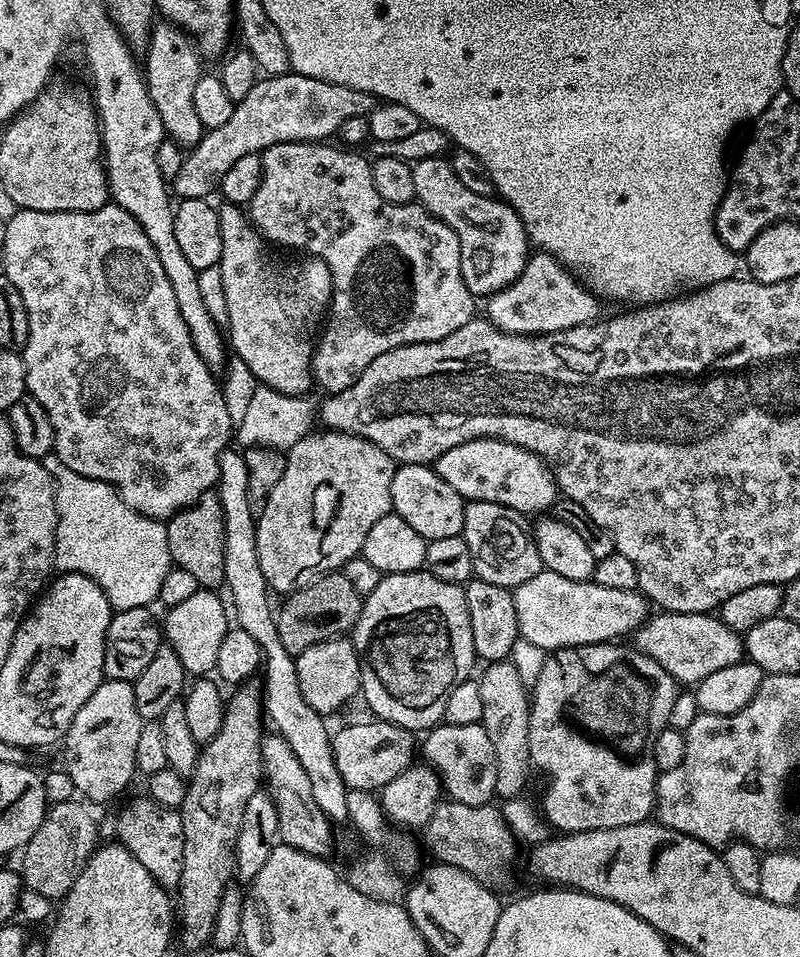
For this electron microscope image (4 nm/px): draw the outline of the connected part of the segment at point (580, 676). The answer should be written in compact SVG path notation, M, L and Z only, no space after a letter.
M624 642L606 644L583 644L580 648L558 648L549 651L544 657L541 673L530 688L530 758L532 767L538 773L549 772L552 781L544 788L544 812L542 816L557 833L593 832L614 826L630 826L649 819L656 811L656 781L658 769L652 757L652 744L658 734L668 727L670 709L674 707L678 695L678 682L654 658L650 658L635 646L627 648Z

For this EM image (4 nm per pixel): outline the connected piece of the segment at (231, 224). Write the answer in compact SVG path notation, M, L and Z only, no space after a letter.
M229 203L223 207L219 209L222 226L219 267L228 311L227 343L263 387L291 396L305 395L314 384L312 353L316 351L318 329L332 303L330 270L324 260L296 258L300 260L276 272L268 257L269 245L253 228L245 209Z

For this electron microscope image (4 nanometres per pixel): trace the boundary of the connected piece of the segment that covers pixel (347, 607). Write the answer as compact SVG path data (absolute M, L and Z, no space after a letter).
M343 571L329 572L327 576L319 576L304 588L291 593L284 605L279 605L275 613L278 638L282 638L282 646L292 656L302 650L314 646L323 640L335 640L351 633L355 629L360 611L364 605L362 597L350 581L346 579Z

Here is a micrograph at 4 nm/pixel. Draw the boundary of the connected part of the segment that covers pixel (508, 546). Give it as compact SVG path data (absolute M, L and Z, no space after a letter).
M470 500L464 505L464 531L466 546L470 546L470 558L474 558L474 576L477 580L494 582L494 586L514 590L522 582L534 578L544 568L538 554L536 537L523 524L521 513L498 502Z

